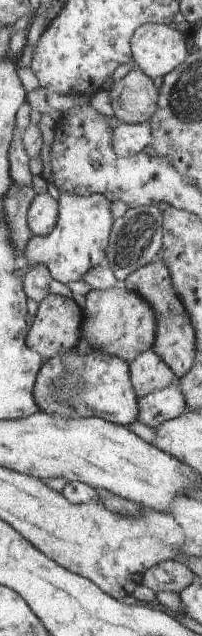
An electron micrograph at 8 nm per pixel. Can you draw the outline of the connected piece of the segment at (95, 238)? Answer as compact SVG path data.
M66 192L58 198L60 216L56 227L47 236L34 235L26 248L26 259L31 268L46 264L54 280L63 284L84 280L92 268L108 259L108 248L115 216L108 196L101 193L80 195Z

